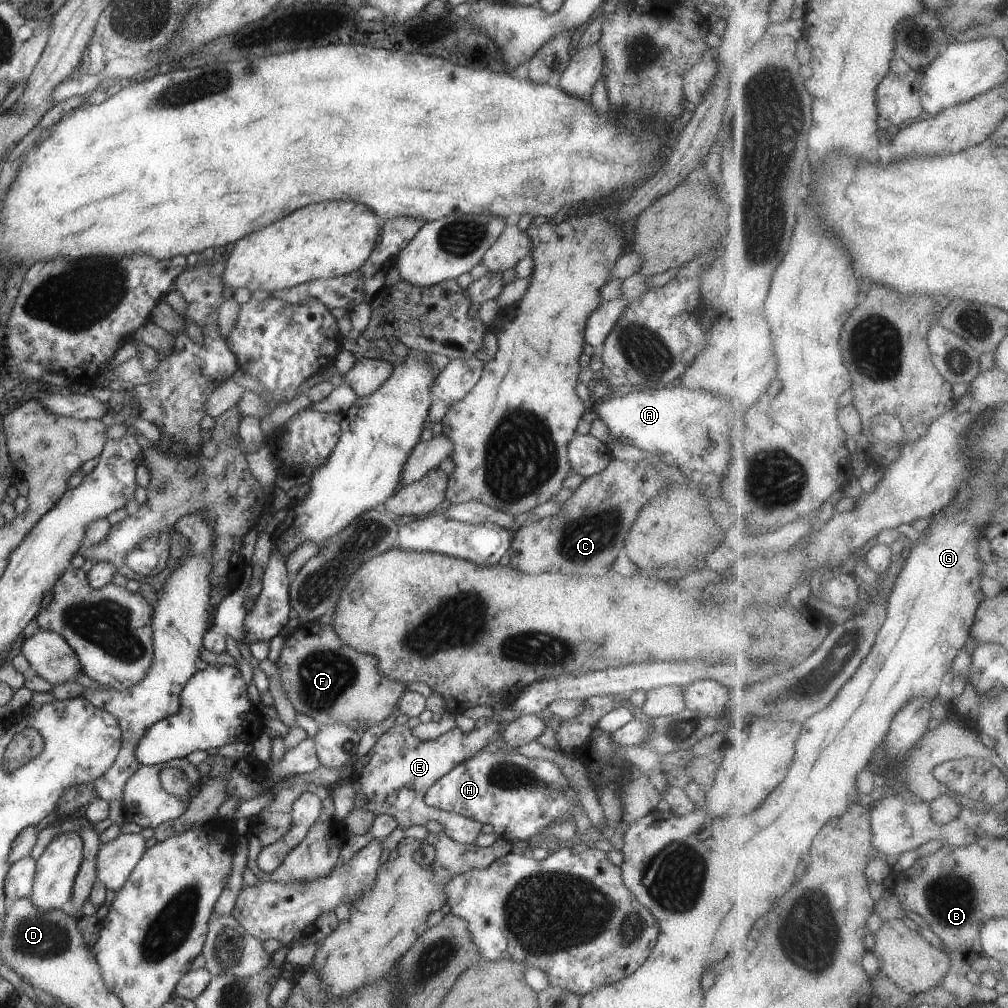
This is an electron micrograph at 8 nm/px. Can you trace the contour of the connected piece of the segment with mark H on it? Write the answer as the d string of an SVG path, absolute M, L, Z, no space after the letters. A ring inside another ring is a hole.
M504 750L496 753L479 752L471 759L461 762L439 778L425 794L425 803L428 806L463 814L466 818L482 824L492 824L498 838L506 839L511 843L517 840L528 841L557 820L572 817L568 812L572 802L580 803L577 793L570 787L568 780L555 763L520 754L508 754Z

